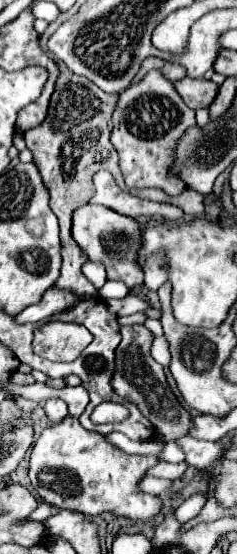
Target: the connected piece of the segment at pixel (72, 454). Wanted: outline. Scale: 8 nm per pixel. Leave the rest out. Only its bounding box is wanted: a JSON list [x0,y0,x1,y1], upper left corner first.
[29,417,161,521]

